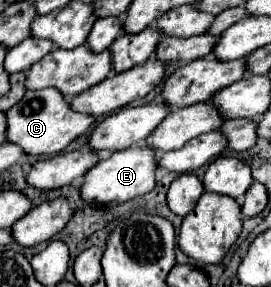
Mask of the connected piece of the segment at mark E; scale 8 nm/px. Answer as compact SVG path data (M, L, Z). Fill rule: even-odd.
M146 144L124 148L124 152L112 152L108 158L100 160L92 170L88 170L80 192L82 198L88 202L100 202L100 204L126 202L156 188L156 170L158 170L156 150L152 150Z

